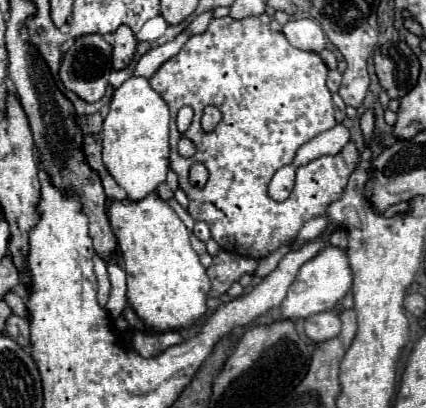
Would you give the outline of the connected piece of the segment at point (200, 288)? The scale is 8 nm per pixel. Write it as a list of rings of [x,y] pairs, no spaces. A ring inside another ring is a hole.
[[[151,193],[147,195],[145,199],[141,201],[113,201],[113,205],[109,207],[109,223],[111,223],[111,229],[117,237],[117,243],[119,243],[119,249],[121,249],[121,263],[123,263],[123,269],[127,273],[127,305],[139,315],[139,319],[143,321],[143,325],[151,331],[157,331],[157,333],[165,333],[165,331],[175,331],[175,329],[187,329],[191,327],[195,321],[199,321],[205,313],[207,313],[207,295],[209,295],[209,289],[211,289],[211,283],[209,283],[209,277],[207,277],[207,271],[205,267],[199,263],[199,255],[191,249],[191,241],[189,241],[189,231],[187,227],[183,225],[183,221],[177,217],[177,213],[157,195],[157,193]]]

